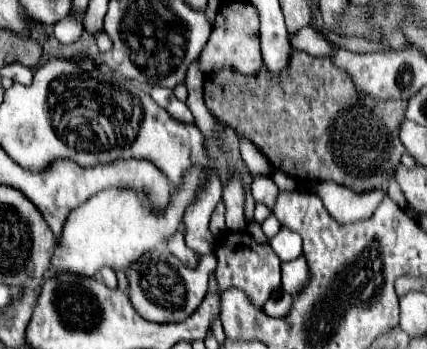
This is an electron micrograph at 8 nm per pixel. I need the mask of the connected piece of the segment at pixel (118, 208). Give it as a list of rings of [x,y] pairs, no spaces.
[[[191,169],[185,175],[183,185],[179,189],[173,189],[171,203],[163,215],[155,215],[153,211],[149,211],[149,207],[143,207],[139,199],[141,195],[135,191],[107,189],[91,197],[87,203],[71,211],[71,215],[67,217],[63,235],[59,237],[59,247],[53,251],[51,271],[47,275],[65,269],[65,271],[75,271],[79,275],[97,277],[103,265],[111,269],[127,271],[131,261],[135,263],[147,251],[163,247],[165,241],[179,229],[183,211],[193,201],[199,183],[201,183],[201,171]]]

